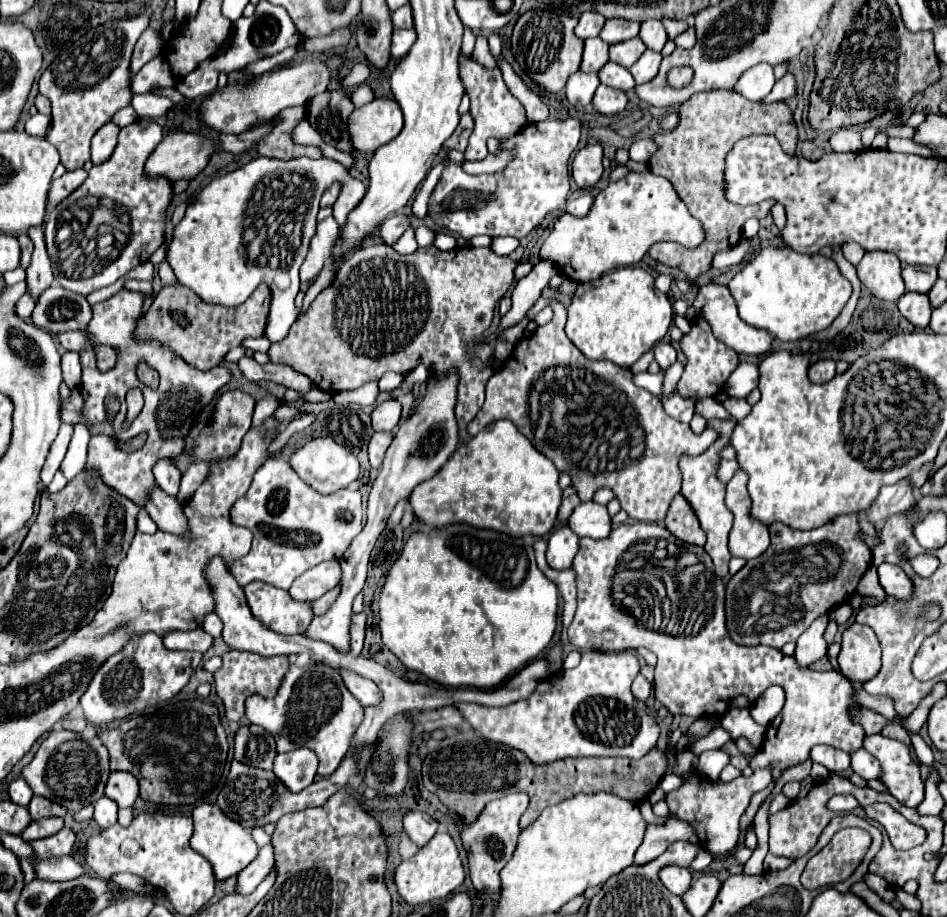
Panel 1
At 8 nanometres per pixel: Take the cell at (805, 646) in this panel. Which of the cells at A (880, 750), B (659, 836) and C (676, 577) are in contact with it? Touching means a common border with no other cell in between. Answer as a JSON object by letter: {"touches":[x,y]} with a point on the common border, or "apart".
{"A":"apart","B":"apart","C":{"touches":[799,664]}}

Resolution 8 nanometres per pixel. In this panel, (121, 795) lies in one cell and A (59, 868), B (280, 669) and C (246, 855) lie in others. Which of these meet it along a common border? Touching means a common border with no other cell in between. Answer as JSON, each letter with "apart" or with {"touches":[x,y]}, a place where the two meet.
{"A":"apart","B":"apart","C":"apart"}

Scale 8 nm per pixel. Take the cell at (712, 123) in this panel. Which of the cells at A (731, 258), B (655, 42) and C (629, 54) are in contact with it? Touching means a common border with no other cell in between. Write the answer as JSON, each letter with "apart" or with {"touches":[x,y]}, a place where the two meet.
{"A":{"touches":[721,250]},"B":"apart","C":"apart"}

